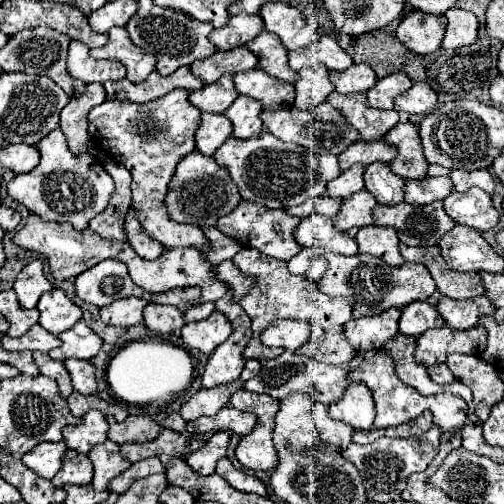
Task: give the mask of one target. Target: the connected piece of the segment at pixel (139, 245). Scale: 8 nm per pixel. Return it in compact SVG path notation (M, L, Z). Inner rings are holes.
M131 207L129 213L127 213L127 217L125 217L125 233L127 233L129 245L131 245L131 247L137 251L137 255L143 257L143 259L155 259L155 257L159 257L159 255L163 253L163 249L165 249L159 241L151 239L147 233L143 233L143 227L141 227L141 223L139 223L139 219L137 219L135 207Z

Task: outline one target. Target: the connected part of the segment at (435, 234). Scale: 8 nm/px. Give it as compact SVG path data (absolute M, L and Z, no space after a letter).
M443 201L413 207L409 203L397 203L391 207L377 205L373 209L375 225L395 227L399 241L407 245L437 245L439 239L455 227L455 221L443 211Z

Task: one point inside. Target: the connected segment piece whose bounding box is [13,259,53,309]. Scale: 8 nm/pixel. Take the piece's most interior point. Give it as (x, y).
(31, 283)

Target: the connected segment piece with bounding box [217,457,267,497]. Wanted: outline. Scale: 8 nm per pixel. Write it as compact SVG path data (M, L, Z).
M223 457L219 463L217 463L217 473L235 489L239 491L245 491L245 493L257 493L261 497L267 497L267 487L263 485L261 479L257 479L255 475L249 475L249 473L243 473L239 471L227 457Z

